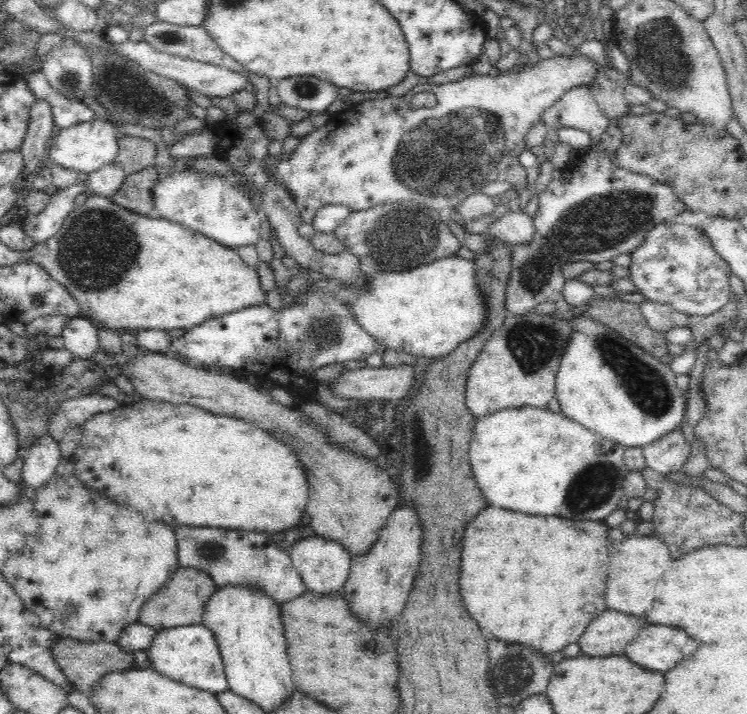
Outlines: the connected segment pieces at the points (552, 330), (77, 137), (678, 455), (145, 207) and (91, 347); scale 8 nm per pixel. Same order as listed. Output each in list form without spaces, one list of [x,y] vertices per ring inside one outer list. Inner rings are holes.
[[[532,310],[523,315],[512,315],[507,311],[502,328],[495,330],[489,337],[472,363],[468,372],[465,388],[465,405],[475,417],[483,417],[493,412],[509,408],[547,408],[548,401],[554,397],[555,374],[560,364],[564,346],[570,336],[570,325],[559,312],[536,314]]]
[[[94,118],[56,131],[49,144],[48,158],[50,164],[58,164],[66,169],[77,171],[82,178],[85,178],[88,174],[115,163],[118,152],[115,127],[107,121]]]
[[[674,429],[667,435],[643,447],[645,466],[662,474],[676,472],[684,466],[690,456],[690,445],[686,443],[680,429]]]
[[[156,166],[144,168],[140,172],[126,176],[122,188],[111,196],[114,203],[138,215],[155,214],[152,188],[158,184]]]
[[[82,315],[71,317],[61,337],[74,358],[91,359],[99,349],[99,326]]]

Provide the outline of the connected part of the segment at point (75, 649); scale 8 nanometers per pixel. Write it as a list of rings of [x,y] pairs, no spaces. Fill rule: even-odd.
[[[62,637],[49,650],[51,650],[54,663],[66,676],[67,682],[87,696],[97,681],[101,680],[100,676],[108,672],[122,672],[135,668],[134,653],[123,652],[116,642],[81,642]]]

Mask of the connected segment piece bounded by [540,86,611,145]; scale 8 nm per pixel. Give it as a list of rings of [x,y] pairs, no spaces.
[[[581,86],[579,89],[565,92],[564,96],[561,96],[547,111],[544,111],[540,118],[544,120],[546,125],[553,126],[553,128],[567,126],[588,133],[591,145],[602,145],[603,134],[611,122],[608,117],[602,114],[588,86]]]

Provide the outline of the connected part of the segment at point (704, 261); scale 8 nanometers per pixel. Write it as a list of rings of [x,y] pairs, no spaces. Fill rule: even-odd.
[[[663,223],[652,227],[646,232],[642,244],[630,252],[630,256],[628,279],[645,300],[667,304],[690,317],[710,316],[728,302],[731,293],[730,267],[695,226],[668,226]]]

